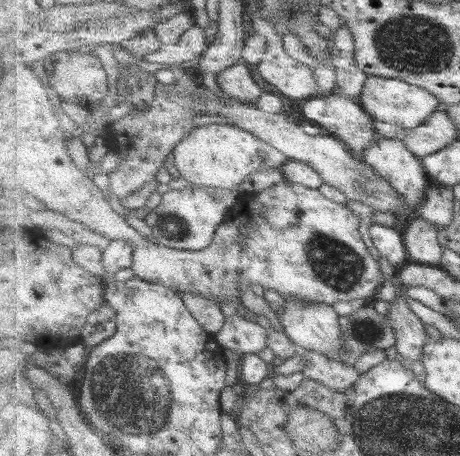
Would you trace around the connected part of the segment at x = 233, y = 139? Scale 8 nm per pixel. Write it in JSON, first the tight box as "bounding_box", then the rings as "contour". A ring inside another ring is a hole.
{"bounding_box":[172,123,290,190],"contour":[[[211,123],[195,128],[177,147],[172,161],[182,175],[184,184],[235,190],[257,172],[284,167],[290,158],[277,147],[237,125]]]}

